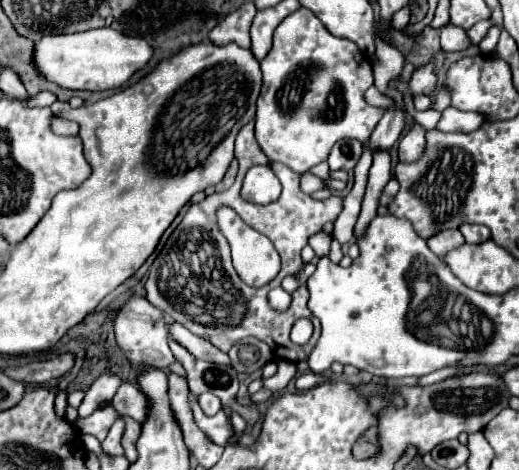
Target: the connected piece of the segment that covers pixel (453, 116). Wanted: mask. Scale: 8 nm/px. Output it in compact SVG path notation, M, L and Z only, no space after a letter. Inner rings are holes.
M447 108L441 114L441 120L437 122L437 130L441 130L441 132L473 132L483 122L485 122L485 118L481 118L481 114L469 114L469 112Z

